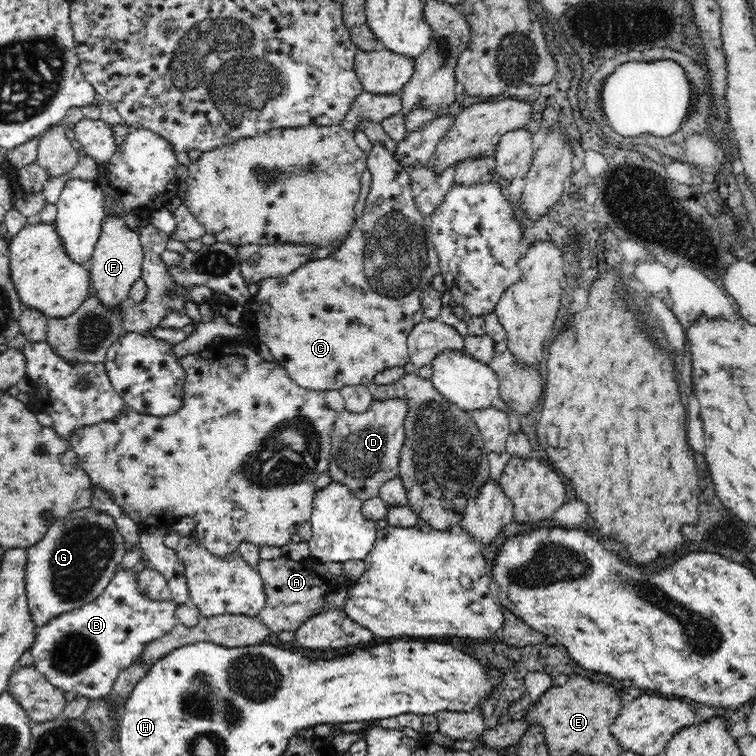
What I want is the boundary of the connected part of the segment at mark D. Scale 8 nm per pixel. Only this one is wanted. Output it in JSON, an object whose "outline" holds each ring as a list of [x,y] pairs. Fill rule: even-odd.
{"outline":[[[403,398],[392,400],[373,400],[368,410],[363,413],[354,413],[348,409],[338,412],[335,428],[331,434],[331,457],[328,464],[328,484],[340,483],[348,487],[352,494],[360,500],[376,497],[385,482],[397,476],[397,466],[401,446],[405,442],[404,418],[406,415],[407,401]]]}

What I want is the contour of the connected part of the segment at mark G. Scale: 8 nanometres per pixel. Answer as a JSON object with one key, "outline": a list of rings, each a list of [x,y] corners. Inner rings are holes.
{"outline":[[[88,506],[53,521],[39,543],[26,549],[25,587],[37,627],[99,598],[126,552],[123,533],[110,513]]]}

